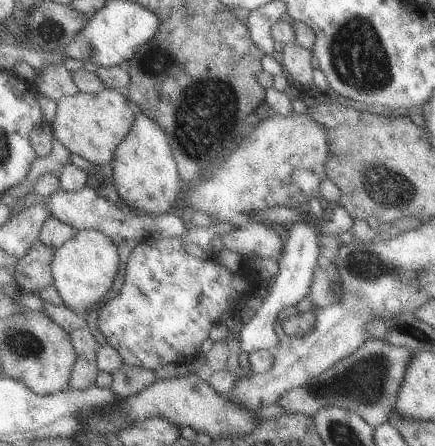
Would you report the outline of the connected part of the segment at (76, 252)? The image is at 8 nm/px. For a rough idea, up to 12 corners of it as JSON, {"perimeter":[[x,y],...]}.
{"perimeter":[[79,231],[50,267],[59,296],[83,314],[117,276],[116,240]]}

